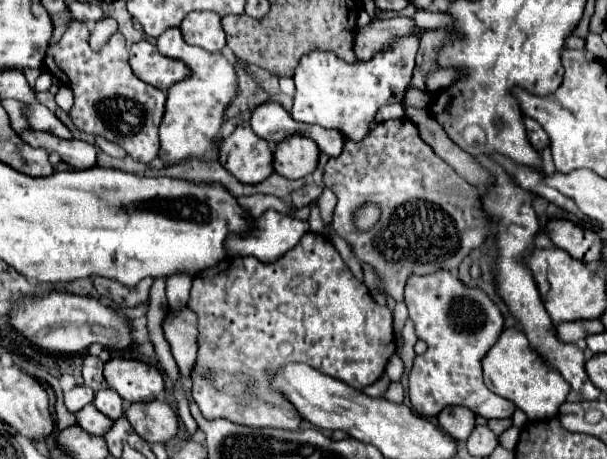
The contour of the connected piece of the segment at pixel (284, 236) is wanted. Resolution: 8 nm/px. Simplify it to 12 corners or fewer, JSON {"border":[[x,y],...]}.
{"border":[[275,209],[247,237],[227,239],[229,258],[283,257],[309,231],[307,221]]}

